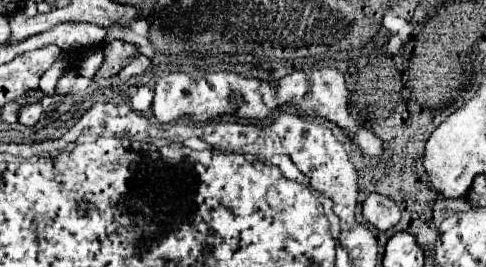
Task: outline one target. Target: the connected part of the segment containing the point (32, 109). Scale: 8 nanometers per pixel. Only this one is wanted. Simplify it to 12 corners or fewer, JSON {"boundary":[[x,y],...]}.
{"boundary":[[39,102],[19,110],[19,122],[27,128],[39,122]]}

